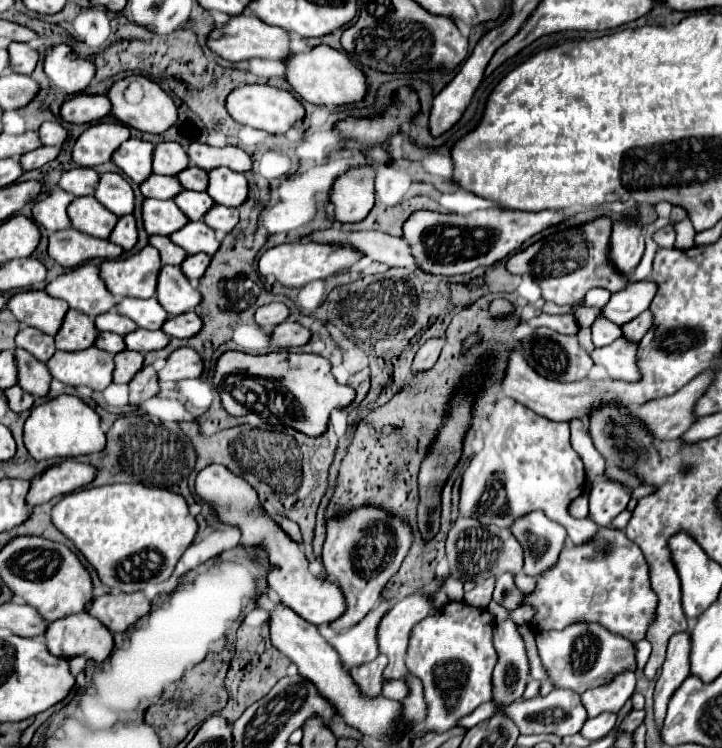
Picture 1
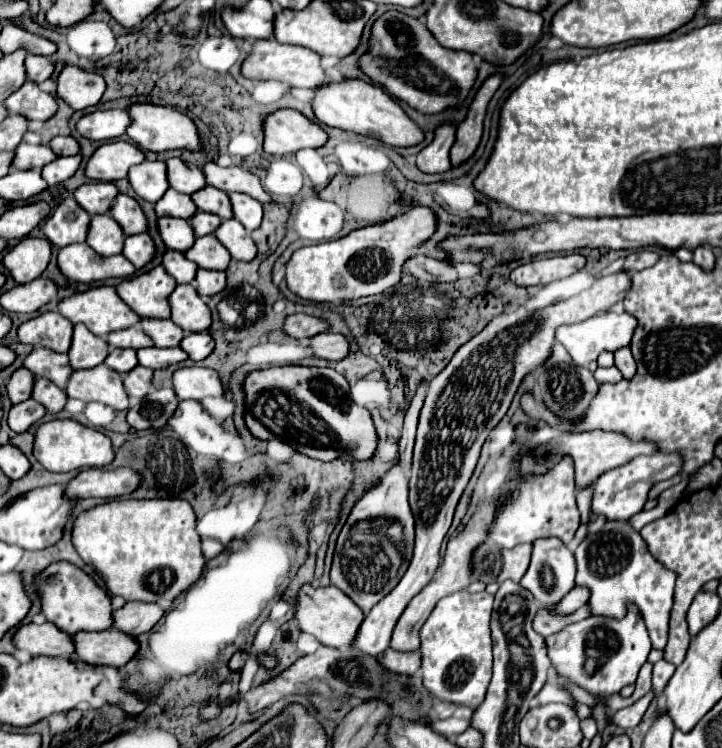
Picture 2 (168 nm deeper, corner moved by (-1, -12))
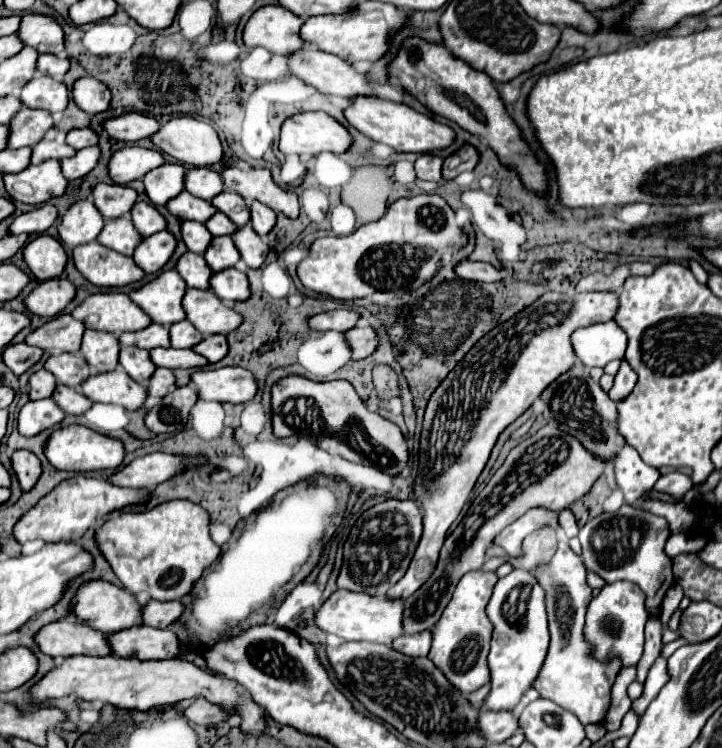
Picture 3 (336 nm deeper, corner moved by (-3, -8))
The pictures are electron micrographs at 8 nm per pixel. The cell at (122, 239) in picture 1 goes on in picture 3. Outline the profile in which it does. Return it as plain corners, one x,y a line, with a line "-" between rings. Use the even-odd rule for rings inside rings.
162,230
144,238
136,246
132,258
144,272
152,274
152,272
158,272
168,262
174,248
176,248
176,238
170,232

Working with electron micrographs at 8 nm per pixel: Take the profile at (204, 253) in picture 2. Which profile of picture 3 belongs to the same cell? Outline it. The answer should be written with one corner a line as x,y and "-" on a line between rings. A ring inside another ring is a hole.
230,236
212,238
210,246
204,252
204,260
212,268
212,272
232,268
238,262
238,258
240,258
240,254
238,254

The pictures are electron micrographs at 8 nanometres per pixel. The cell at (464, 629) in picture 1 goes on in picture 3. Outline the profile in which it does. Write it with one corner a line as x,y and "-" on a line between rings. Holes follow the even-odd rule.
468,572
458,582
452,600
448,602
446,610
442,612
440,620
432,628
432,648
428,658
448,676
448,682
460,692
474,692
488,684
488,664
486,656
490,650
490,634
492,624
486,616
486,604
490,602
492,590
498,578
494,572

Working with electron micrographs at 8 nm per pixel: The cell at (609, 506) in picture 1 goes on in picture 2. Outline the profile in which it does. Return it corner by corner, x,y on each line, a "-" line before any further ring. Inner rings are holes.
650,454
650,456
636,456
624,466
618,466
606,474
602,474
594,482
594,500
592,510
594,514
602,514
608,520
630,520
634,514
644,510
648,500
648,492
656,482
668,480
682,470
682,460
676,454

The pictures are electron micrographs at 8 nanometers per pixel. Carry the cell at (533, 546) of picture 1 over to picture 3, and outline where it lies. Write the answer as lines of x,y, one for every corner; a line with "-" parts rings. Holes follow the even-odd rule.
560,542
556,554
548,562
532,568
530,574
546,592
546,612
552,636
544,668
540,670
534,688
540,692
542,698
548,698
558,706
574,712
582,724
596,724
608,710
610,688
620,672
620,662
612,660
608,664
602,664
592,660
590,646
584,642
584,612
588,602
592,600
592,590
586,584
586,568
582,564
582,558
574,554
566,542

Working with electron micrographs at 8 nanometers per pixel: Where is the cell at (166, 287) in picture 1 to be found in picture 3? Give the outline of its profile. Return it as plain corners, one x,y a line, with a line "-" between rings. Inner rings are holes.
188,288
182,300
182,308
186,312
186,320
190,320
204,336
228,334
242,322
242,316
224,306
212,290

